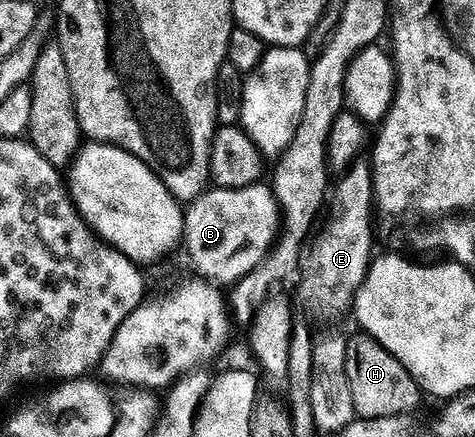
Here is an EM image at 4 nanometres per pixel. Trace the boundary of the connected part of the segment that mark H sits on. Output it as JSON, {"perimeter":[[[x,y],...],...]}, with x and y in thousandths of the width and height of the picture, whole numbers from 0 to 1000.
{"perimeter":[[[754,762],[731,783],[731,858],[747,918],[747,945],[764,959],[834,959],[855,954],[893,915],[893,897],[867,854],[855,849],[817,799],[808,799],[781,767]]]}

